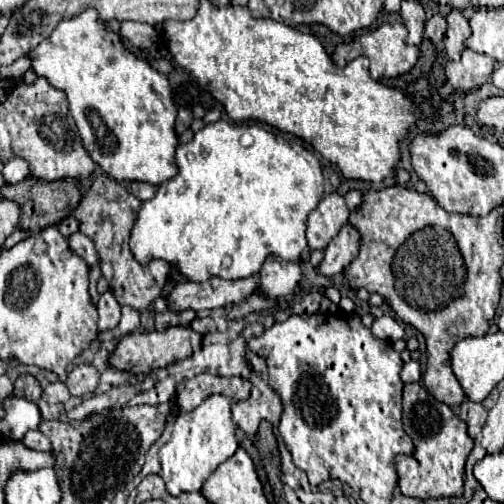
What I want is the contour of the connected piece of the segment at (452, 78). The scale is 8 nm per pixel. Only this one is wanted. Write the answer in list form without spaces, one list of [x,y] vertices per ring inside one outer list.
[[[470,49],[462,51],[462,59],[448,61],[444,65],[444,73],[448,77],[448,83],[456,91],[470,91],[480,85],[484,85],[494,71],[494,59],[488,55],[474,53]]]

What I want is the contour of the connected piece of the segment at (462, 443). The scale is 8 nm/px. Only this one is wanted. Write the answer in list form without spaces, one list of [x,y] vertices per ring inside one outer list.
[[[420,383],[404,385],[404,431],[412,437],[414,453],[398,455],[395,468],[398,487],[408,497],[438,499],[438,497],[460,497],[464,487],[464,461],[472,451],[472,437],[466,433],[466,423],[460,421],[454,411],[436,401]]]

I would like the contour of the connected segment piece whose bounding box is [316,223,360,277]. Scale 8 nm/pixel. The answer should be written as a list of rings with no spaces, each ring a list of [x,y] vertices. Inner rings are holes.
[[[348,223],[340,229],[340,233],[330,241],[330,245],[324,251],[324,259],[322,263],[316,267],[316,271],[324,277],[342,273],[344,267],[356,257],[358,253],[358,243],[360,243],[360,235],[358,231]]]

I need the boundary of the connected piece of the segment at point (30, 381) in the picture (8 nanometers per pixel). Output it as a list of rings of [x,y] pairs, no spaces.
[[[20,375],[14,383],[14,395],[30,399],[30,401],[38,401],[42,395],[38,379],[34,375]]]

